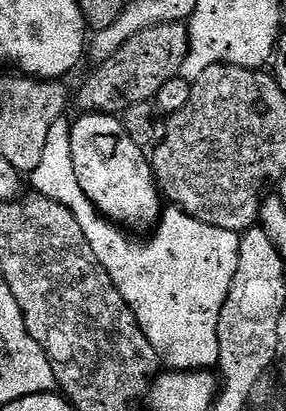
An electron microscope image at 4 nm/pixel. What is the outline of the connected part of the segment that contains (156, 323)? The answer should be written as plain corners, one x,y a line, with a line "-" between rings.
64,121
51,124
47,144
43,144
43,160
33,170
31,181
36,193
63,204
79,220
91,252
95,252
105,274
111,276
115,288
135,312
135,320
151,340
158,359
164,365
166,362
170,371
212,371
219,360
219,316
239,264
238,231
215,228
169,208
156,223
153,238
146,242
128,238
126,231
100,214
79,188

